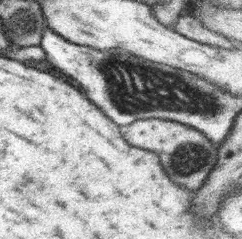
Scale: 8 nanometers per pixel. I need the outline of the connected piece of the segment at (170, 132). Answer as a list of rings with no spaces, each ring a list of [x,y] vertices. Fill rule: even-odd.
[[[135,120],[133,124],[123,128],[123,138],[131,146],[155,152],[167,176],[175,184],[193,191],[197,191],[197,188],[205,182],[207,174],[211,172],[217,160],[217,148],[213,146],[211,140],[207,140],[196,128],[169,122],[169,120]]]

